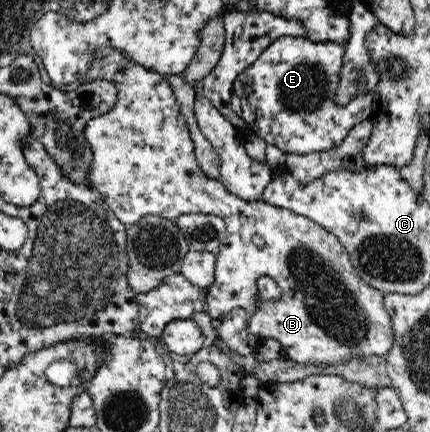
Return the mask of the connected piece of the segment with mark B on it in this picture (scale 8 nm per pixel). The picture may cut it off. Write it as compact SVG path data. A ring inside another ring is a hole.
M132 63L131 66L124 68L123 78L124 82L120 84L117 101L112 107L112 110L109 110L106 114L100 115L99 117L93 118L84 125L84 139L88 141L88 145L90 145L90 149L92 149L92 155L94 155L94 158L92 158L92 166L90 166L90 174L88 174L88 183L90 183L90 187L94 191L99 193L104 203L110 207L114 215L125 225L131 225L134 221L138 221L141 217L146 215L158 216L172 221L178 219L182 214L212 214L222 218L222 221L224 221L227 226L227 236L229 240L226 240L224 244L220 245L215 254L215 282L212 282L212 286L203 291L201 295L200 306L205 307L207 316L209 316L210 319L223 319L233 308L240 307L248 309L248 311L250 311L250 333L260 340L275 338L282 345L283 358L299 362L300 364L317 364L318 366L322 366L322 364L340 364L340 362L350 360L350 358L364 358L364 356L372 356L372 354L374 356L386 357L388 350L392 348L393 338L391 318L383 305L385 292L373 289L372 286L369 286L358 277L355 268L352 266L351 258L345 246L338 240L338 237L318 223L304 216L292 213L292 210L282 209L262 200L256 202L244 201L243 198L239 198L239 196L228 192L228 189L224 187L219 180L209 178L201 170L200 164L195 156L195 147L192 138L190 138L187 122L181 113L180 105L176 100L176 95L168 79L164 78L162 74L140 66L138 63ZM262 276L269 276L278 283L278 287L281 289L279 301L268 301L267 303L254 305L258 292L256 283Z

